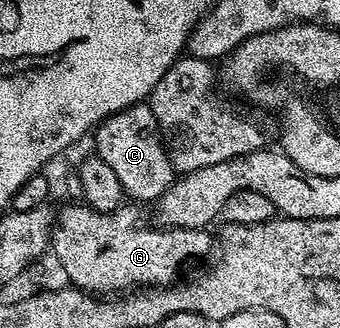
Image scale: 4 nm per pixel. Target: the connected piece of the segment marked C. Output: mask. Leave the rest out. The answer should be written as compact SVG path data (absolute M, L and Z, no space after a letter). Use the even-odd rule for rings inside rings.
M148 104L128 106L109 115L95 127L96 134L96 157L102 158L111 167L111 172L115 172L126 199L137 204L152 203L174 183L175 171L165 155L161 134L157 131L157 121Z

